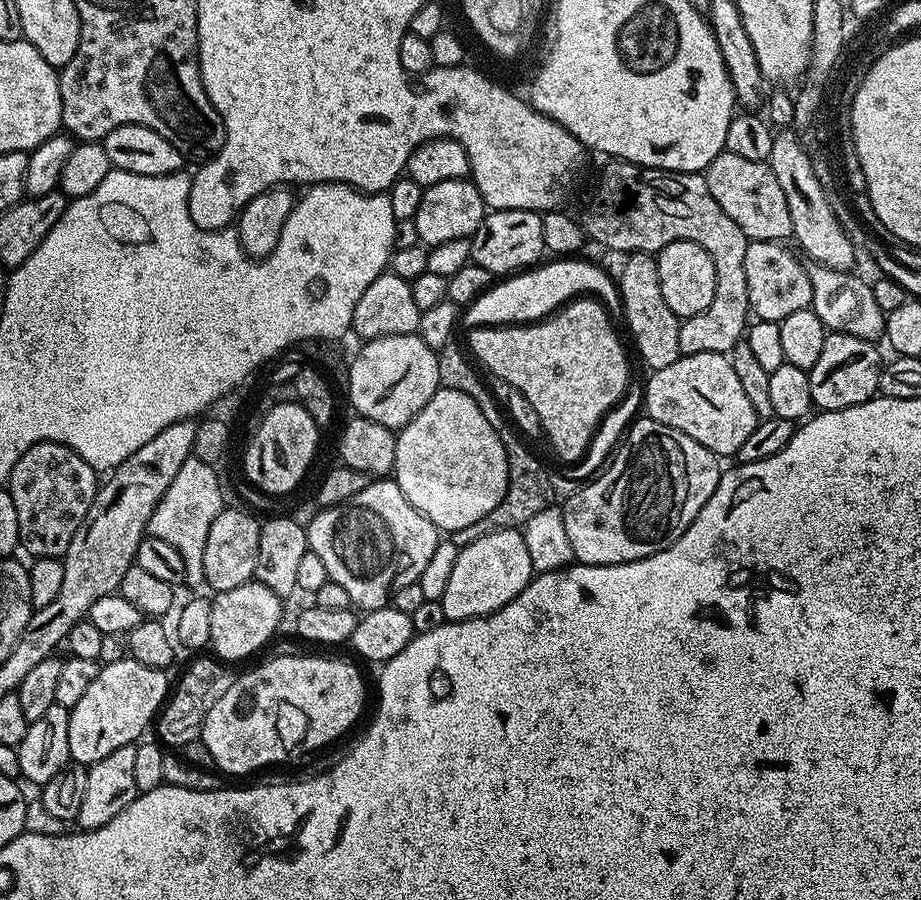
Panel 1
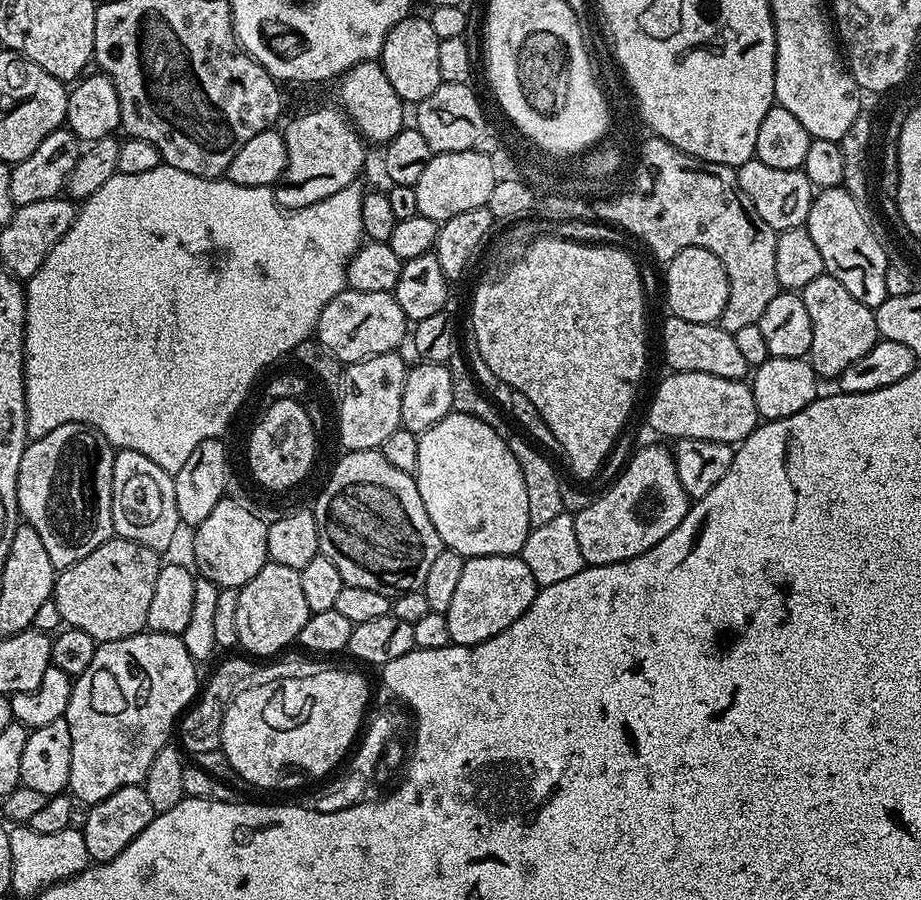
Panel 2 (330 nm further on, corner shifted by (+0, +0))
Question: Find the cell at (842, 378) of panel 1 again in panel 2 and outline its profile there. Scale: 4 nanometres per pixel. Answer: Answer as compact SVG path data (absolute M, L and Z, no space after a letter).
M827 274L814 278L810 286L802 289L802 295L812 327L812 341L807 359L817 377L839 378L846 366L858 362L858 358L862 358L866 350L875 346L878 339L875 311L858 302L858 298L854 298L854 294L850 294L850 290L846 290L846 286L838 282L838 278Z

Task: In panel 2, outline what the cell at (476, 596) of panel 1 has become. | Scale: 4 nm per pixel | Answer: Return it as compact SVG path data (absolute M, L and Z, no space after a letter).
M474 556L465 559L462 579L446 610L453 644L481 644L510 626L534 602L538 585L530 566L515 556Z

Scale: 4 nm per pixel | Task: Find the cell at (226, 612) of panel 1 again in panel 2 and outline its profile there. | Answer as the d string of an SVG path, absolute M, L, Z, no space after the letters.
M273 564L262 566L250 582L240 588L238 594L238 638L239 647L252 658L272 658L288 643L299 637L302 626L306 626L310 615L306 597L302 590L300 569Z

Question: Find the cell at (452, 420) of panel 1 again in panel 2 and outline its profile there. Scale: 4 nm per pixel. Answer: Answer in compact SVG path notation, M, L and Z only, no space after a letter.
M451 411L425 432L419 433L418 466L414 473L418 494L422 494L422 506L438 530L444 548L453 548L465 558L474 556L515 556L524 548L530 522L530 505L526 503L526 482L522 482L522 470L510 454L504 437L499 436L486 422L470 414Z

